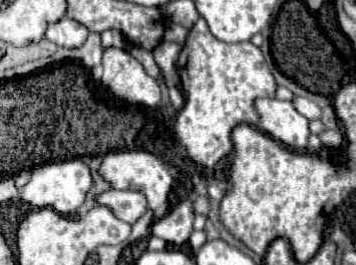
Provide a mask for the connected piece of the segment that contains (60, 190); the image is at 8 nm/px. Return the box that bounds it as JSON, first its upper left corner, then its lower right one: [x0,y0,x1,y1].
[19,159,93,215]

